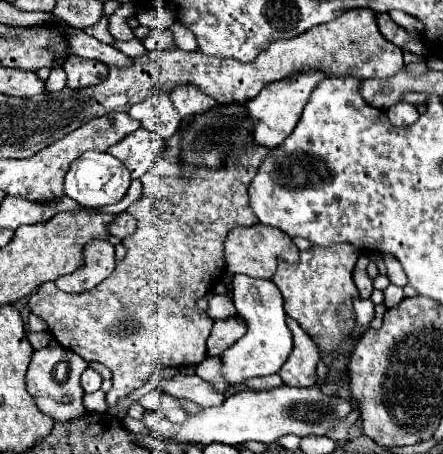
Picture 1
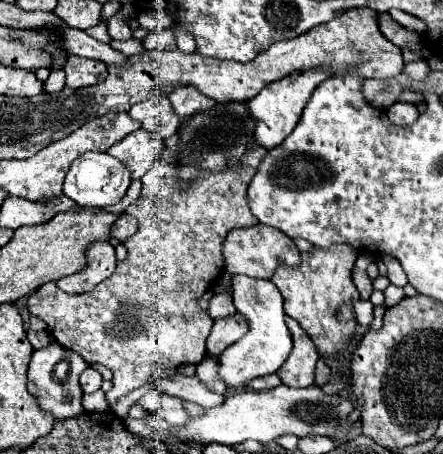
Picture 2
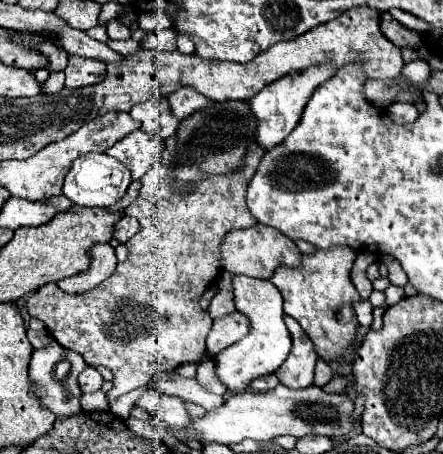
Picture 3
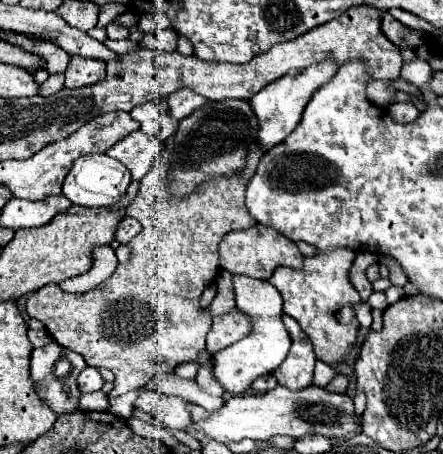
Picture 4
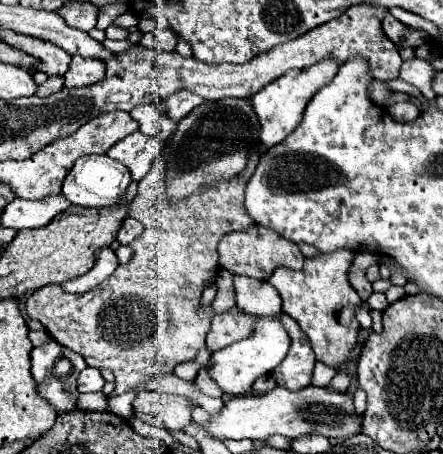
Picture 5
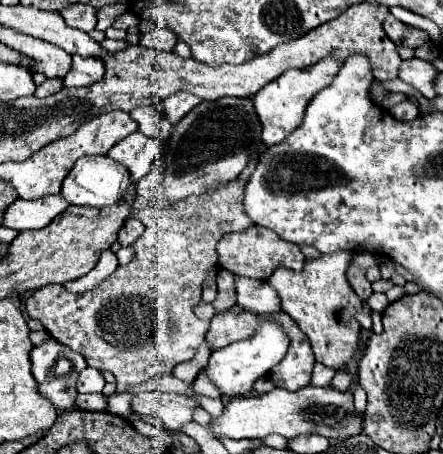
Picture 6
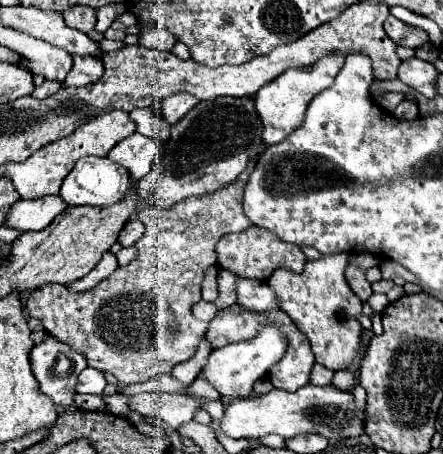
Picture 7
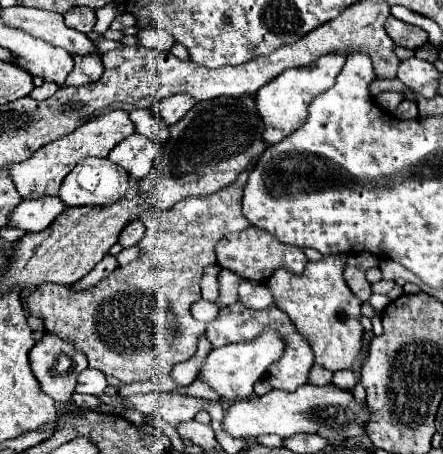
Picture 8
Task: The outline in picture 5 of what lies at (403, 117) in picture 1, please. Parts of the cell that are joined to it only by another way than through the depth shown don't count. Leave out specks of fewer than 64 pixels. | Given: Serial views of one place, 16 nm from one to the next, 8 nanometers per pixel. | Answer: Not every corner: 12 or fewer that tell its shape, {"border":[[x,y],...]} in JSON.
{"border":[[400,102],[388,108],[396,122],[412,122],[420,116],[414,102]]}

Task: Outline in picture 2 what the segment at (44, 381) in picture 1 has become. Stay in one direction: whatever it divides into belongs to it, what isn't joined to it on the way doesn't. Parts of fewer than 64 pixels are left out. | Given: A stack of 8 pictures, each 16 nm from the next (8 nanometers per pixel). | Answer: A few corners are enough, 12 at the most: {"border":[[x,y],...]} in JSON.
{"border":[[50,344],[34,350],[28,390],[54,420],[84,414],[88,364]]}

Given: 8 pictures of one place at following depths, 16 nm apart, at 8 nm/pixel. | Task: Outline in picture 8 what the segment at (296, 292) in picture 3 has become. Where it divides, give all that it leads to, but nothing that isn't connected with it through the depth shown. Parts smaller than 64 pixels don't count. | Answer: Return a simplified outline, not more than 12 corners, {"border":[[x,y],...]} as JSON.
{"border":[[348,254],[280,268],[276,306],[316,362],[350,368],[362,348],[362,302],[344,280]]}

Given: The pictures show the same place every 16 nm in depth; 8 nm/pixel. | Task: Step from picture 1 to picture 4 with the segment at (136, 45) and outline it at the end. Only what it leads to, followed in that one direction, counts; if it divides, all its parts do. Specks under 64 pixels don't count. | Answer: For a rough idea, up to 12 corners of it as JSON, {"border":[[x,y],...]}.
{"border":[[106,40],[110,50],[118,54],[128,54],[138,50],[138,42],[132,40]]}

